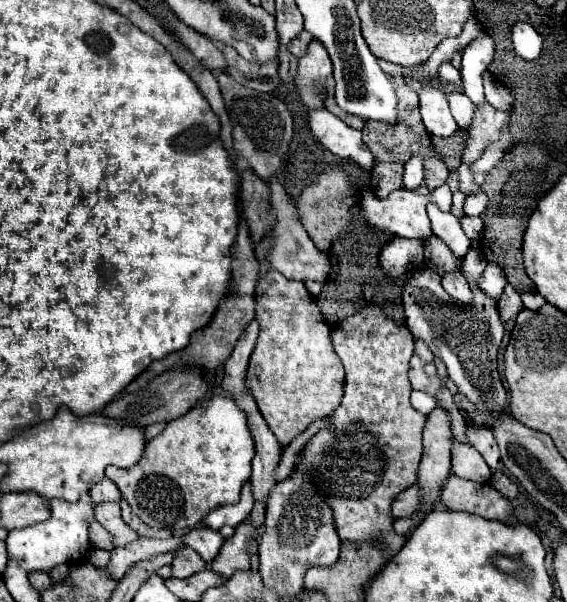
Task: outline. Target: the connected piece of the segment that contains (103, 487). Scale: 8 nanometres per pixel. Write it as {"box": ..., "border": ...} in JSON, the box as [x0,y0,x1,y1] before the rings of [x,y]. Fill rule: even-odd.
{"box":[89,478,121,504],"border":[[[103,478],[99,484],[95,484],[89,490],[89,496],[91,496],[93,504],[101,504],[101,502],[121,502],[121,492],[119,492],[119,488],[109,478]]]}

